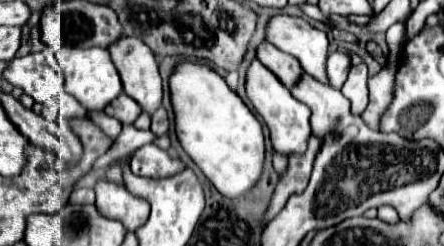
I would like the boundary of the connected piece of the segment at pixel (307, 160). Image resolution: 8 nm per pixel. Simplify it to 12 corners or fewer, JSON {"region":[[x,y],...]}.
{"region":[[311,135],[303,155],[289,157],[265,219],[271,221],[289,195],[301,193],[311,175],[319,139]]}

